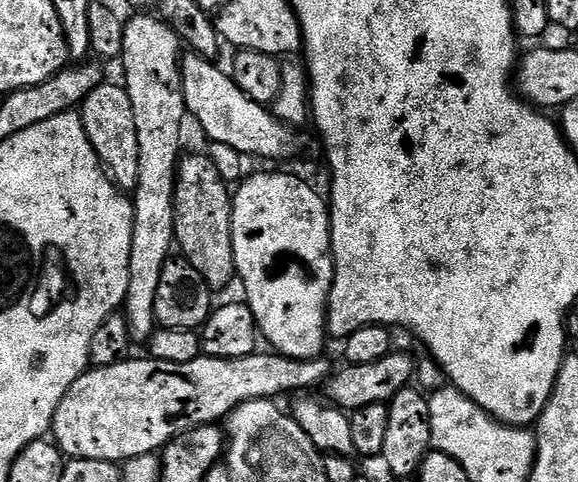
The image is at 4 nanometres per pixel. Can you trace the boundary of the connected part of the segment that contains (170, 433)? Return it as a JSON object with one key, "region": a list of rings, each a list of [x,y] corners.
{"region":[[[255,352],[240,360],[220,360],[200,356],[188,364],[161,362],[149,356],[131,356],[125,362],[111,366],[87,369],[68,388],[60,408],[56,408],[52,438],[67,459],[104,460],[126,462],[136,456],[161,451],[174,438],[195,430],[197,426],[221,423],[240,404],[252,400],[277,399],[277,394],[310,392],[313,386],[321,387],[331,377],[330,362],[326,356],[317,358],[284,358],[277,352]]]}

